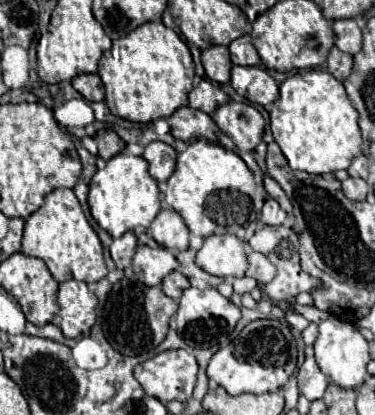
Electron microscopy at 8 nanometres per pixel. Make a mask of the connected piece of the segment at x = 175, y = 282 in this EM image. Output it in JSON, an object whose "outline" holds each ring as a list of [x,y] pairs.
{"outline":[[[171,272],[171,274],[163,280],[161,288],[163,288],[163,292],[165,292],[169,298],[179,300],[181,294],[183,294],[183,290],[189,288],[189,280],[187,280],[181,272]]]}

